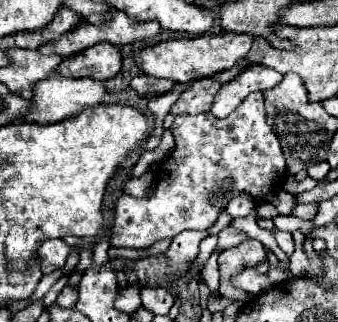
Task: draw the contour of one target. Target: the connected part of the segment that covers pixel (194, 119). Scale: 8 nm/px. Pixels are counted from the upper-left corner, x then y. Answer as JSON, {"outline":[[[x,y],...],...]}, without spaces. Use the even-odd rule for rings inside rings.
{"outline":[[[250,94],[228,118],[216,118],[212,112],[204,114],[180,114],[172,124],[172,134],[176,140],[174,150],[158,168],[158,186],[152,198],[134,198],[122,194],[116,204],[116,220],[110,234],[110,244],[116,248],[148,248],[158,240],[172,240],[176,234],[184,230],[208,230],[224,212],[226,204],[236,196],[250,198],[266,198],[282,188],[286,180],[286,164],[282,146],[266,124],[264,110],[264,94]]]}

